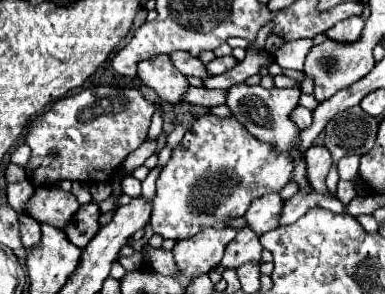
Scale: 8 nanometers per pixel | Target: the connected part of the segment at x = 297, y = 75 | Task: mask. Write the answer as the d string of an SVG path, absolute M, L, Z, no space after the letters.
M283 69L283 74L291 77L298 82L292 88L262 88L262 86L246 86L246 84L236 84L228 90L228 100L226 104L232 108L234 116L248 128L248 132L262 140L268 142L276 148L276 152L288 154L292 158L294 164L294 172L292 172L292 182L298 184L298 192L312 192L312 186L308 184L306 178L306 164L304 164L304 154L298 148L299 134L301 130L290 120L292 110L298 106L298 94L300 94L300 84L304 82L304 72L292 69Z

